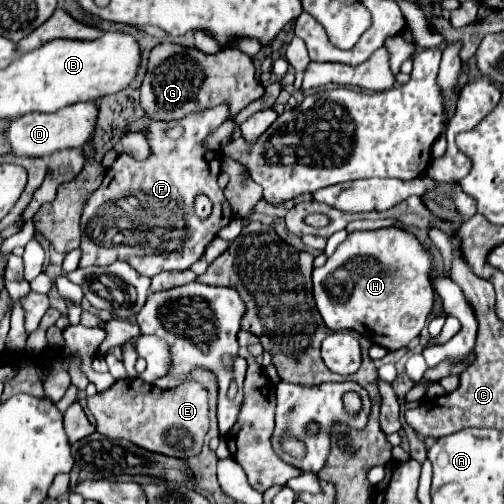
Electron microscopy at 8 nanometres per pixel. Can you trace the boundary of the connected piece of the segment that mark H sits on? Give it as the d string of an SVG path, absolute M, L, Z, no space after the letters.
M380 228L372 232L354 232L336 248L324 266L312 272L312 294L324 324L332 332L356 330L370 342L386 350L400 350L414 340L424 328L424 320L434 308L436 292L430 284L434 258L424 246L404 228Z

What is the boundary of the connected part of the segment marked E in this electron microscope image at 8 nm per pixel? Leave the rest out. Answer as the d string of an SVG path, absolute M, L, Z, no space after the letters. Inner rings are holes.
M140 378L114 382L106 392L88 398L88 410L96 418L96 430L108 438L124 438L148 452L192 458L202 452L210 428L208 390L198 382L182 384L174 390L162 390Z

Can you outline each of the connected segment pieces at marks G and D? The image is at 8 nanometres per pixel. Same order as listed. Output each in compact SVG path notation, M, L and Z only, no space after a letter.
M162 42L162 44L156 44L148 54L148 68L142 80L142 88L140 88L140 102L146 114L150 114L152 118L160 118L160 120L174 120L174 118L186 116L188 112L196 112L198 108L210 108L210 106L224 104L224 102L232 104L232 116L236 116L242 108L258 100L262 94L264 94L264 86L256 80L253 61L244 52L236 48L224 48L224 52L204 54L195 48L186 50L180 44Z
M78 102L66 108L60 108L52 114L32 112L8 124L6 142L10 144L10 150L14 156L50 156L58 150L84 146L92 138L96 122L98 122L98 108L94 102Z

